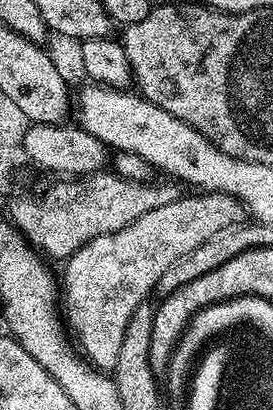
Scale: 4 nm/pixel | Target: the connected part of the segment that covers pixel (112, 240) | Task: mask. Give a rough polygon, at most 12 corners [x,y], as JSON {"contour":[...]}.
{"contour":[[183,194],[88,241],[60,271],[64,323],[113,372],[173,262],[243,222]]}

